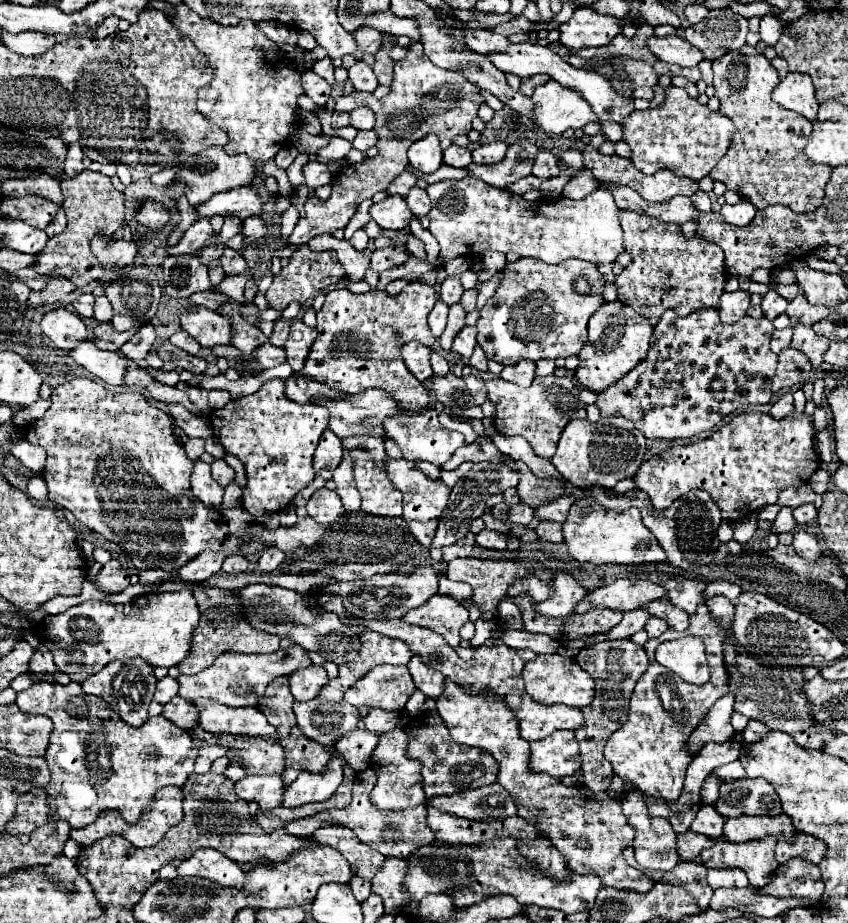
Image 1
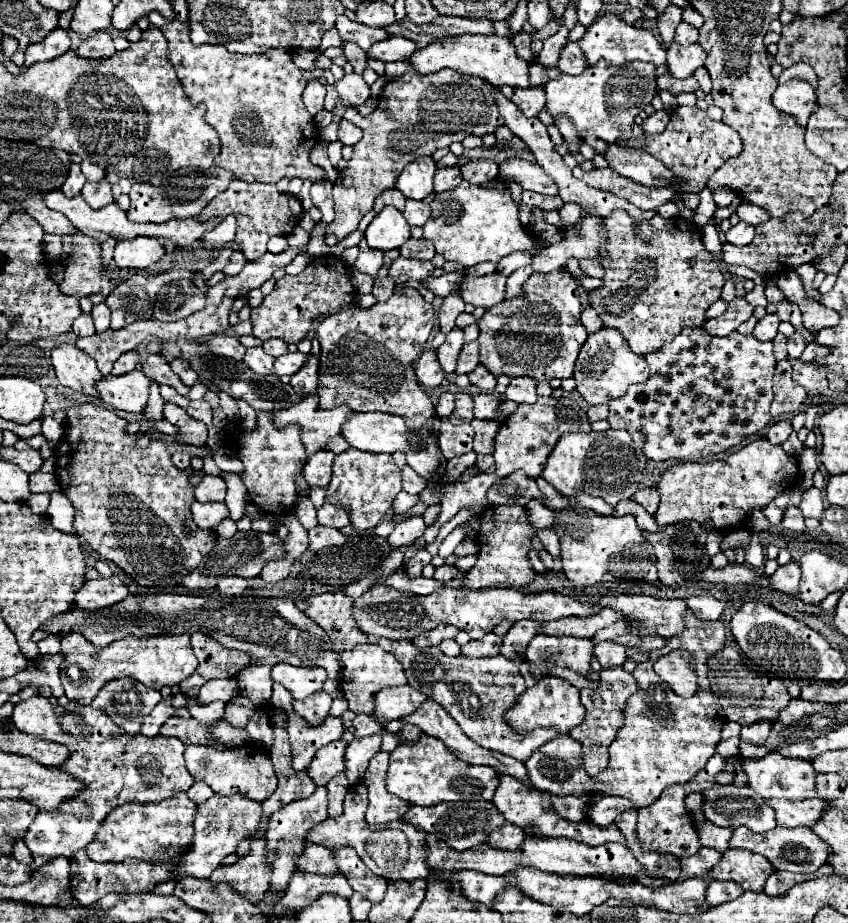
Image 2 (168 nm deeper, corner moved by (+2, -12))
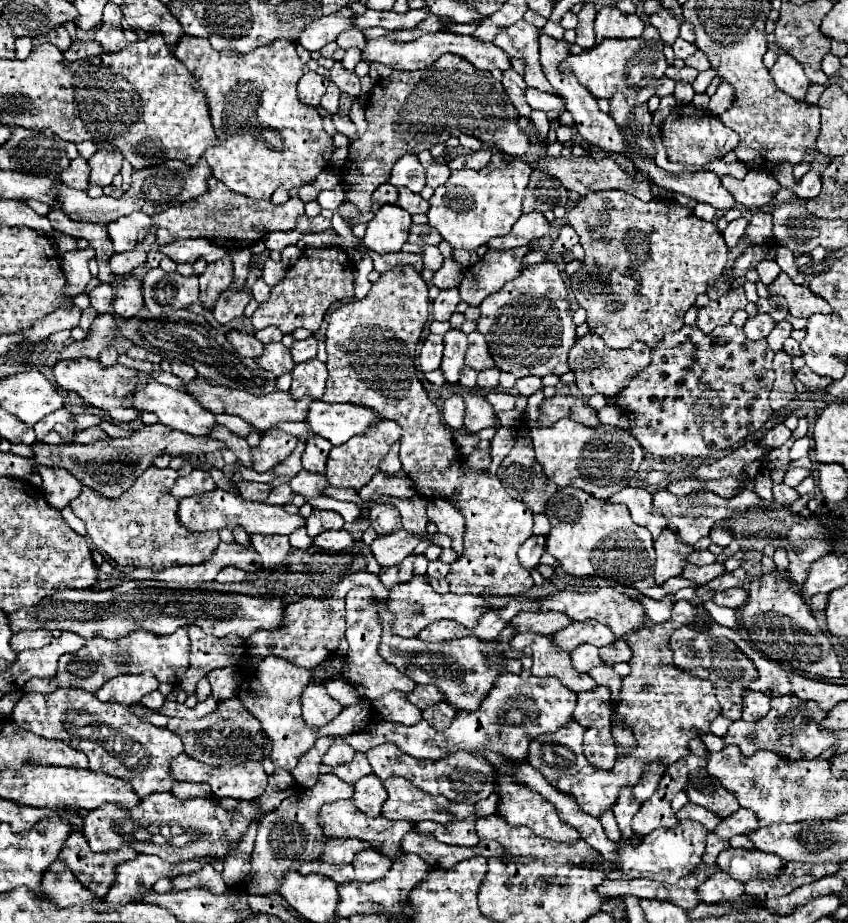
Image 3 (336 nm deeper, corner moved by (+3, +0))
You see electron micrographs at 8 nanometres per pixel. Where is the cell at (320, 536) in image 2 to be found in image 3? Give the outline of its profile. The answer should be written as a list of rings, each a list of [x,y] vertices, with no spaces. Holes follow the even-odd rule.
[[[326,531],[314,539],[314,545],[326,553],[354,553],[354,539],[348,531]]]

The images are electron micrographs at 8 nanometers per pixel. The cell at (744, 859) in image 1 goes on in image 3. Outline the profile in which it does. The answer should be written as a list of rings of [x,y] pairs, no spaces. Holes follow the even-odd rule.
[[[730,847],[718,855],[716,865],[734,879],[746,883],[750,879],[774,879],[778,877],[786,863],[770,853]]]

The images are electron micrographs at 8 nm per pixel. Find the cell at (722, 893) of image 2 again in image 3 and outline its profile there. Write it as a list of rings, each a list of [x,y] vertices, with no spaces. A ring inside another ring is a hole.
[[[714,873],[698,887],[698,901],[702,903],[722,903],[738,899],[744,893],[744,883],[732,879],[728,873]]]

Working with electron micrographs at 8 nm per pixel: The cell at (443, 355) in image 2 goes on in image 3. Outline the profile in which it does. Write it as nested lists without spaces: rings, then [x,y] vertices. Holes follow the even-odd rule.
[[[450,329],[444,335],[444,357],[442,357],[442,365],[440,371],[444,373],[446,383],[454,385],[460,379],[460,371],[464,369],[464,355],[468,349],[468,339],[462,331],[454,331]]]

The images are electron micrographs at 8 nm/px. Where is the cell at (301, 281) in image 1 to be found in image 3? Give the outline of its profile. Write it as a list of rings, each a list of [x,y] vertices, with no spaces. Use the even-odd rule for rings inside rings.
[[[340,247],[305,249],[298,261],[286,269],[286,277],[272,287],[270,299],[258,305],[252,317],[252,325],[256,331],[272,325],[278,327],[282,333],[292,333],[298,327],[316,333],[328,307],[334,301],[352,299],[354,290],[354,263],[346,250]]]

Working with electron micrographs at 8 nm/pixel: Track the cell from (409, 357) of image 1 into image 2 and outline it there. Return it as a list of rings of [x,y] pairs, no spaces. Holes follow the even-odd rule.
[[[425,351],[419,357],[419,361],[415,365],[415,377],[417,377],[421,387],[437,387],[437,385],[441,385],[445,373],[443,373],[443,369],[441,369],[441,365],[437,361],[435,351]]]

